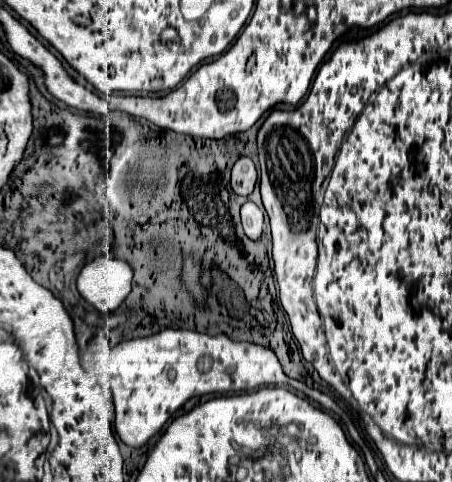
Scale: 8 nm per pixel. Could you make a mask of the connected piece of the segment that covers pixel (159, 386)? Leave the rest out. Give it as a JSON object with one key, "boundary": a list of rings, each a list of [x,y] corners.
{"boundary":[[[165,329],[157,335],[123,341],[109,351],[111,355],[111,389],[115,397],[115,429],[123,443],[143,447],[155,433],[161,431],[165,421],[191,397],[205,393],[235,393],[249,391],[261,385],[291,385],[303,391],[321,407],[333,411],[337,403],[301,381],[289,379],[277,355],[263,345],[231,341],[227,335],[209,337],[197,331]]]}

